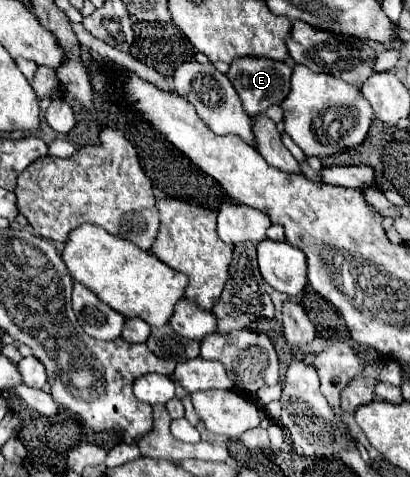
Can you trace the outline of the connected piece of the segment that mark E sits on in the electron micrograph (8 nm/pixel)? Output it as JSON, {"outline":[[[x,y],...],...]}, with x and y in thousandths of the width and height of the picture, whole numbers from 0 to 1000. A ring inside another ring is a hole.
{"outline":[[[583,119],[559,136],[554,161],[568,174],[573,191],[583,195],[593,212],[593,229],[607,241],[632,241],[632,237],[646,237],[656,220],[680,220],[700,203],[710,149],[715,145],[700,128],[666,128],[646,119]]]}

